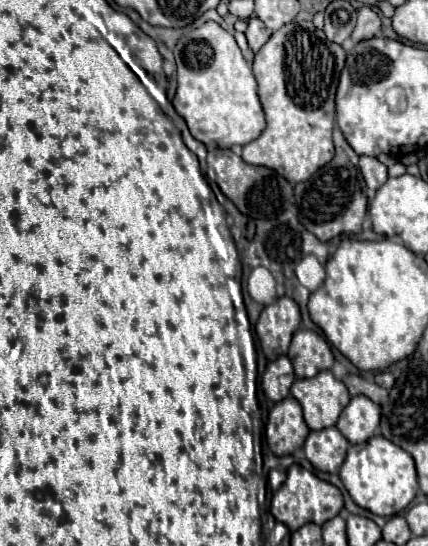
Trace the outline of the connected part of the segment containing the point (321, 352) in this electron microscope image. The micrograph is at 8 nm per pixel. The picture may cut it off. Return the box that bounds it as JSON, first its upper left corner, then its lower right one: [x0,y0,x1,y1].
[287,330,335,378]

